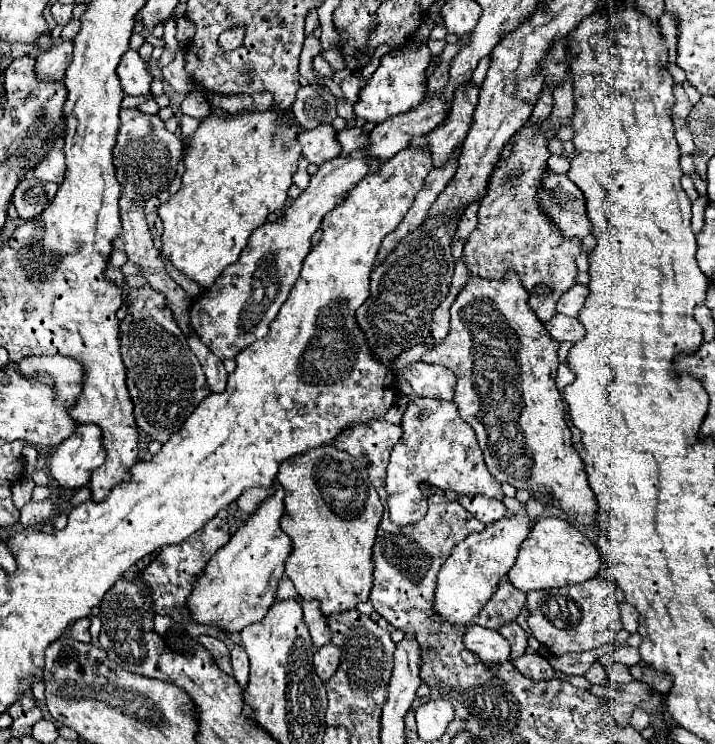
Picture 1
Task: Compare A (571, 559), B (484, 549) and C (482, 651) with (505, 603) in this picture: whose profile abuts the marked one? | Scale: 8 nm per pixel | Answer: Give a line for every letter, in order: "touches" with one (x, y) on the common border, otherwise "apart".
A: touches (515, 587)
B: touches (488, 600)
C: touches (483, 626)

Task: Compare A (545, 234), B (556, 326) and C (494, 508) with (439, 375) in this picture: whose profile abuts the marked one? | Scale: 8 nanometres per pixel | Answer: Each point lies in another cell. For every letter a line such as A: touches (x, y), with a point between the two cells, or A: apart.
A: apart
B: apart
C: apart

